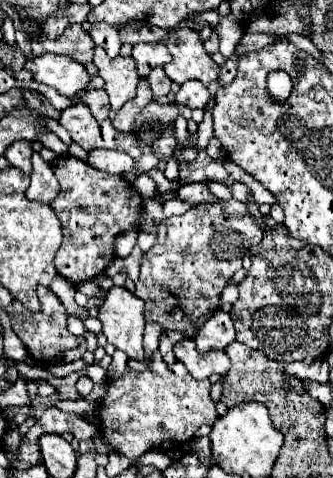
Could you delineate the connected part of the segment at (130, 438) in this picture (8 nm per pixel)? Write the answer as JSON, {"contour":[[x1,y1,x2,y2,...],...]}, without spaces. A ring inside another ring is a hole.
{"contour":[[159,351,149,359,145,371,131,371,117,379,107,379,105,395,99,405,99,429,105,441,113,451,129,457,131,461,139,459,149,449,179,449,201,425,213,425,217,421,215,403,209,397,211,383,209,379,193,379,183,363,167,365]]}

